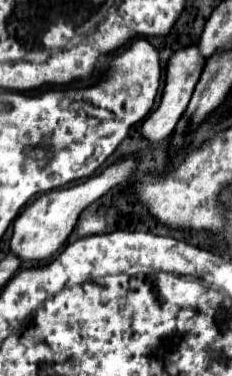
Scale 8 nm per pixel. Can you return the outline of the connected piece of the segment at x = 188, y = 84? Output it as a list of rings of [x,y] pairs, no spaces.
[[[197,42],[173,52],[173,56],[167,62],[167,76],[165,76],[165,90],[163,90],[161,104],[143,122],[143,128],[141,128],[143,136],[149,142],[159,142],[159,140],[167,138],[175,130],[175,126],[177,126],[179,118],[183,116],[183,112],[185,112],[185,108],[187,108],[187,104],[189,104],[191,96],[193,96],[193,90],[195,90],[195,86],[197,86],[197,82],[199,82],[199,78],[203,74],[203,68],[205,68],[205,58],[201,56],[201,50],[199,50],[199,44]]]

